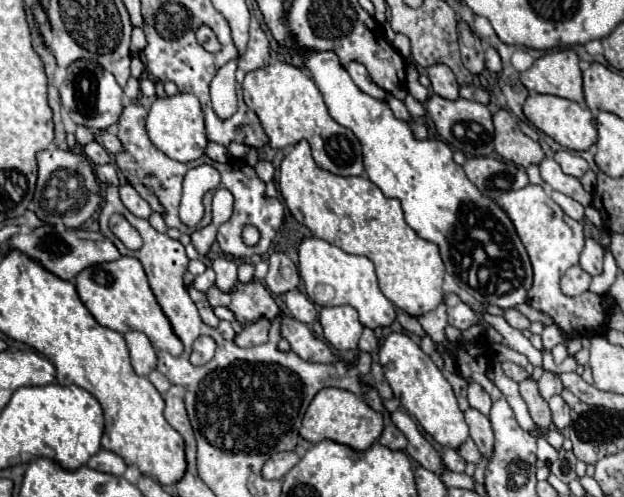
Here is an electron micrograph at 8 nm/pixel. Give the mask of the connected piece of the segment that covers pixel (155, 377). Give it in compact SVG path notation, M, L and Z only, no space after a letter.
M151 371L147 377L149 377L149 381L155 385L155 389L157 389L159 393L165 393L165 391L171 387L169 379L167 379L165 375L161 375L159 371Z

